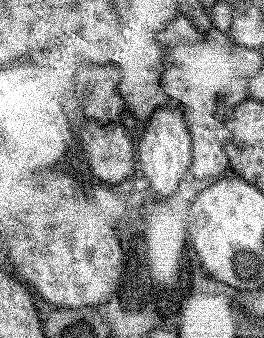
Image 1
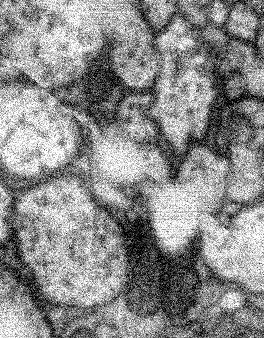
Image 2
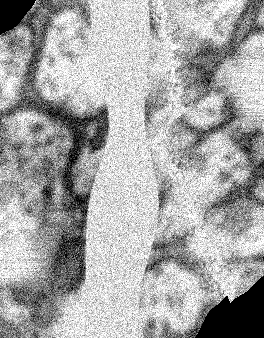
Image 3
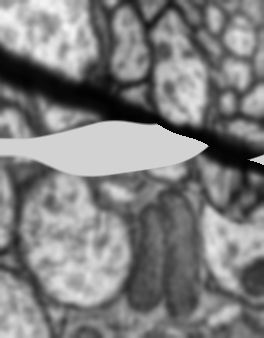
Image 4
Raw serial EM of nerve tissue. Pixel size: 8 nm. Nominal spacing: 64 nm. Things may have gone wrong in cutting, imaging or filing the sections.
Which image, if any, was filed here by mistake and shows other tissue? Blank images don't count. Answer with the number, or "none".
none

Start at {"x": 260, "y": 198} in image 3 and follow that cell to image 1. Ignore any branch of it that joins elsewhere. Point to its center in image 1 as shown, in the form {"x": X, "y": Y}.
{"x": 236, "y": 91}

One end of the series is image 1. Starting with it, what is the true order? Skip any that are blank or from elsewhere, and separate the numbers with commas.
1, 4, 2, 3

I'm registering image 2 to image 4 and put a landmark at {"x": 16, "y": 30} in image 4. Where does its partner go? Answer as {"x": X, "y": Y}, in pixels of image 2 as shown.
{"x": 23, "y": 21}

